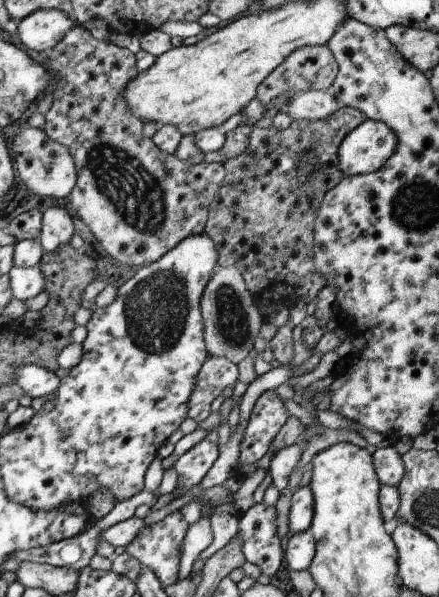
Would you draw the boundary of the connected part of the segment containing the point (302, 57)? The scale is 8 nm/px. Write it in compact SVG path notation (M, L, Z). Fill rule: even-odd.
M328 44L321 46L304 46L295 49L278 65L257 87L257 98L266 105L272 98L285 91L307 92L310 90L328 91L338 75L339 65Z

